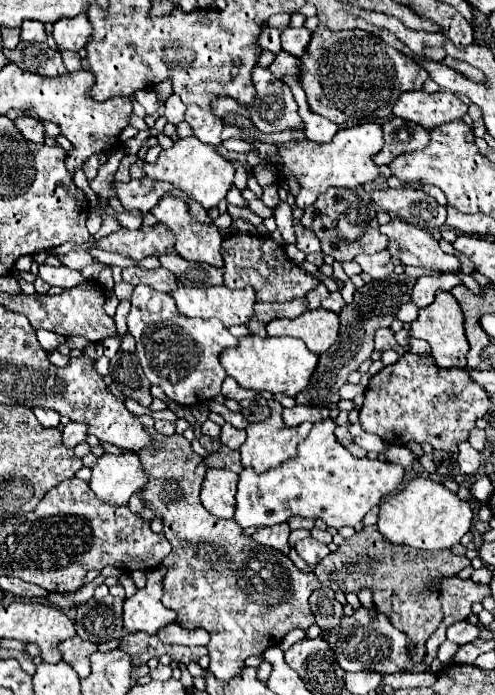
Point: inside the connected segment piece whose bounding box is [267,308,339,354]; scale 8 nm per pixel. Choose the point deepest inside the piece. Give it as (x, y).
(318, 328)

